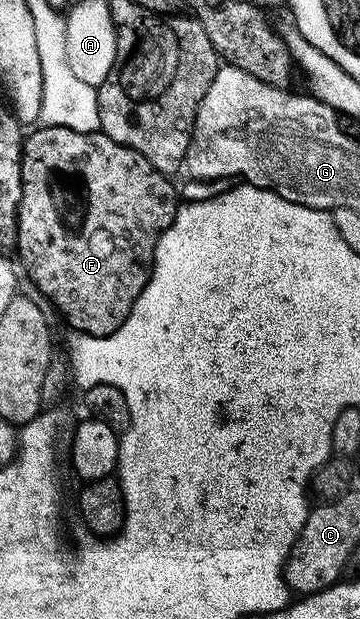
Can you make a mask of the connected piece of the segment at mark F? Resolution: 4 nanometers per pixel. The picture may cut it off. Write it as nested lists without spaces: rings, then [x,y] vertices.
[[[38,126],[34,133],[27,135],[22,141],[22,197],[18,207],[18,238],[16,241],[16,253],[22,259],[30,280],[48,296],[52,303],[58,307],[58,312],[71,324],[75,333],[84,336],[107,336],[112,334],[128,318],[132,306],[138,295],[142,293],[148,281],[150,281],[150,269],[154,267],[154,251],[159,238],[172,226],[180,207],[180,199],[174,193],[174,180],[166,176],[144,154],[136,154],[128,146],[120,146],[112,142],[100,130],[97,132],[81,132],[80,130],[68,130],[64,126]]]

